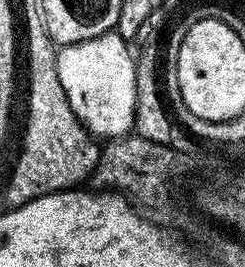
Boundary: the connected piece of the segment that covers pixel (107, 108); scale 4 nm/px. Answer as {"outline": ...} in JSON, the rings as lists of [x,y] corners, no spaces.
{"outline":[[[112,32],[93,40],[69,44],[55,56],[57,76],[61,76],[61,88],[65,88],[73,112],[92,135],[103,140],[124,137],[132,133],[135,125],[136,59],[133,50],[127,46],[130,46],[128,39]]]}

